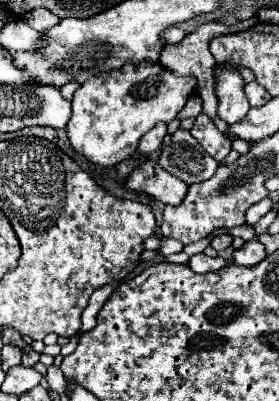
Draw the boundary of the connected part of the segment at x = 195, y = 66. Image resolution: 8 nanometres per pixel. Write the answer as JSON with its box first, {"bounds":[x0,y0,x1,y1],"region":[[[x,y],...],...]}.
{"bounds":[160,18,258,134],"region":[[[248,18],[248,20],[244,20],[244,22],[238,22],[238,24],[234,24],[234,26],[226,26],[226,24],[220,24],[220,22],[208,22],[208,24],[202,24],[196,32],[192,32],[192,34],[186,34],[186,38],[182,40],[182,42],[178,42],[178,44],[172,44],[172,46],[166,46],[166,48],[162,48],[162,52],[160,52],[160,64],[164,66],[164,68],[168,68],[170,72],[174,72],[174,74],[178,74],[178,76],[194,76],[196,80],[198,80],[198,94],[200,94],[200,98],[202,98],[202,102],[204,102],[204,114],[208,114],[210,118],[214,118],[216,120],[216,126],[226,134],[226,124],[216,116],[216,108],[218,108],[218,100],[216,100],[216,92],[214,92],[214,66],[216,66],[216,60],[214,60],[214,56],[210,54],[210,50],[208,50],[208,42],[210,42],[210,38],[214,38],[214,36],[218,36],[218,34],[232,34],[232,32],[240,32],[240,30],[248,30],[250,26],[254,26],[258,22],[258,18]]]}

